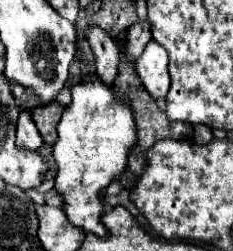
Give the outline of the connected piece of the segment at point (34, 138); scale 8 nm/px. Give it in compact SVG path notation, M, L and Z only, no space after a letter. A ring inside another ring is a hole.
M21 112L19 114L19 122L17 122L17 146L25 148L25 150L39 150L43 146L43 140L31 120L29 112Z

